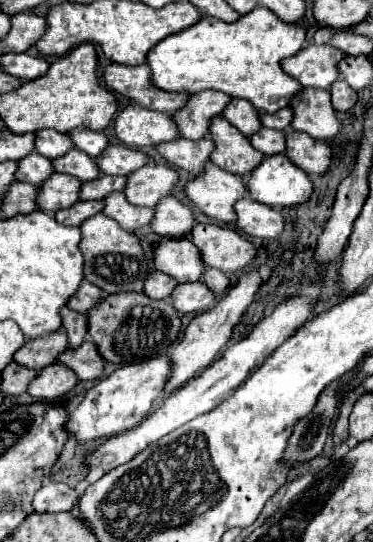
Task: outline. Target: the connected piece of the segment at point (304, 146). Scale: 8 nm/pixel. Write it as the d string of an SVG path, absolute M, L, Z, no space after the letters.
M293 129L285 131L285 155L309 175L325 173L331 163L331 147L325 141Z

